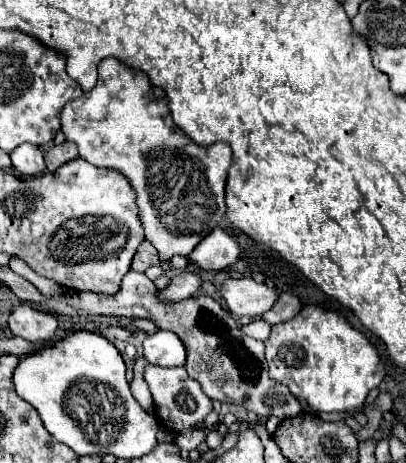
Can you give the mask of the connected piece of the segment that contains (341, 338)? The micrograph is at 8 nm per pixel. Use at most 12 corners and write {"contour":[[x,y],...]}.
{"contour":[[303,305],[265,341],[269,377],[353,413],[385,377],[369,339]]}

